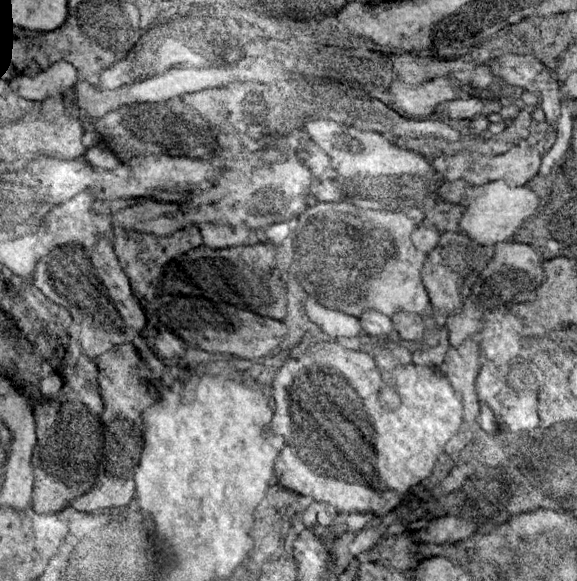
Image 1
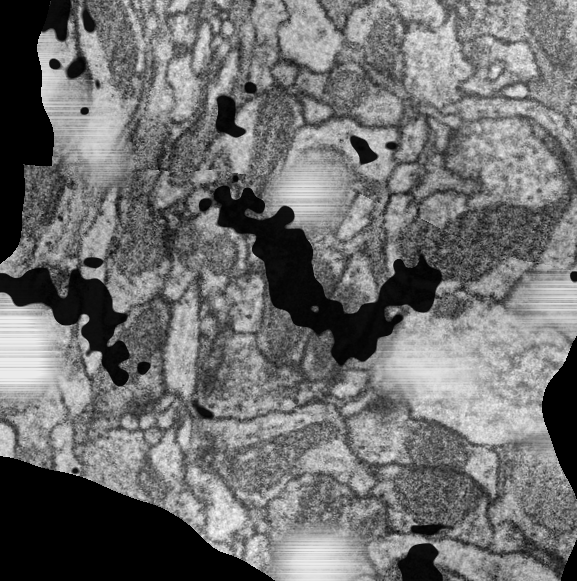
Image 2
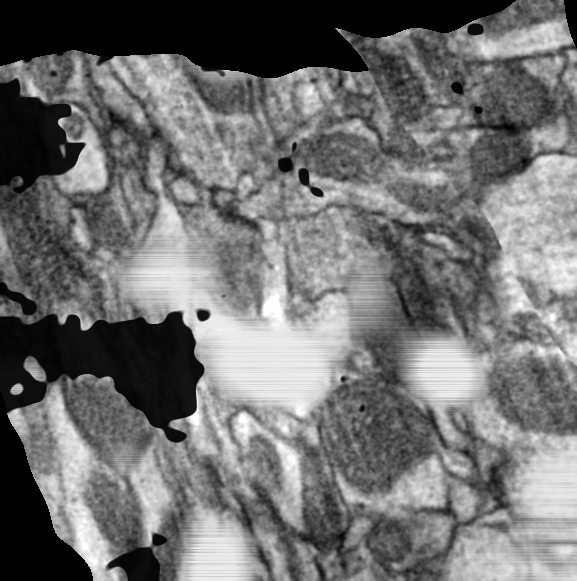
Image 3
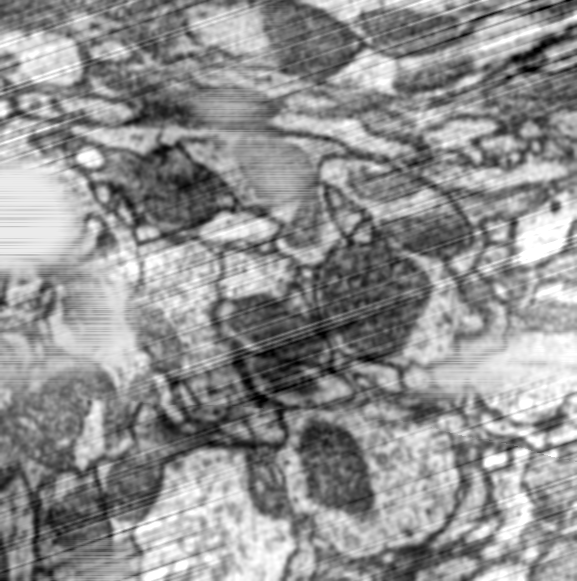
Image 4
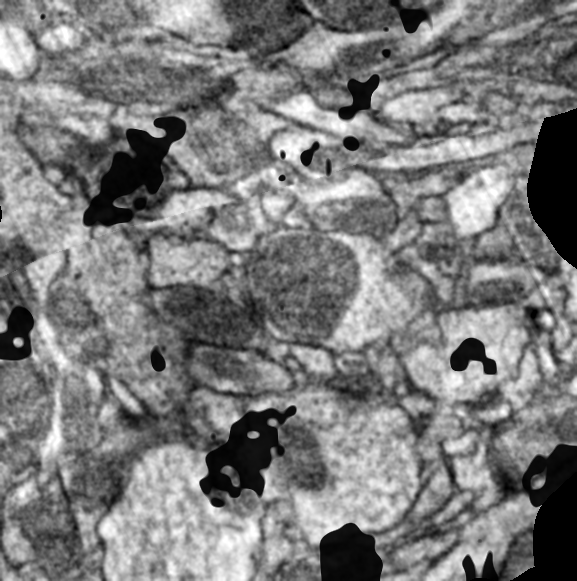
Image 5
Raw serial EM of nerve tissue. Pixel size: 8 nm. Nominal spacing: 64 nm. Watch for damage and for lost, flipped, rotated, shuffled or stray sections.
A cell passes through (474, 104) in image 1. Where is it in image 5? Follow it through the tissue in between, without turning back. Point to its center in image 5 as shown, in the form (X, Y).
(473, 112)

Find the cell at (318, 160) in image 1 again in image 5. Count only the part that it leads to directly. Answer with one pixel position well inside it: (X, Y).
(274, 207)

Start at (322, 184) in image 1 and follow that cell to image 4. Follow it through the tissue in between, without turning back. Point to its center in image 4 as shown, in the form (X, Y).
(363, 234)

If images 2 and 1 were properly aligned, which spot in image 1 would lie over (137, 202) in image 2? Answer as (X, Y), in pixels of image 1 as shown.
(309, 104)

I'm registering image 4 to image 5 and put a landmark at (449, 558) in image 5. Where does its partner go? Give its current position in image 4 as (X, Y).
(484, 576)

